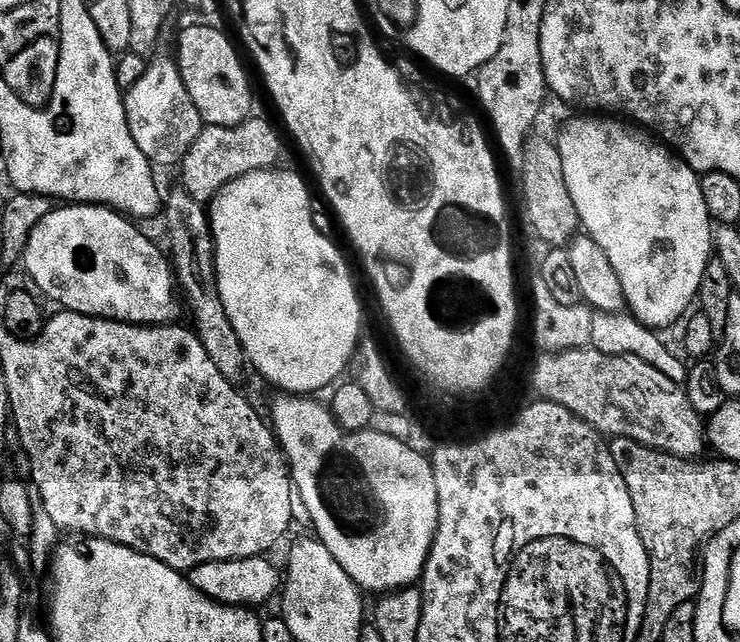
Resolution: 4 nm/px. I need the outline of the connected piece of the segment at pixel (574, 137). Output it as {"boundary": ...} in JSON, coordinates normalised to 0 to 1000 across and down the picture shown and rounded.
{"boundary":[[[800,178],[791,179],[791,182],[791,187],[770,188],[758,202],[757,213],[751,218],[751,243],[757,248],[754,274],[759,282],[761,298],[770,313],[772,329],[777,330],[788,360],[807,382],[815,394],[815,400],[822,405],[830,427],[834,428],[847,474],[847,484],[858,494],[862,503],[876,512],[901,512],[912,505],[915,497],[923,494],[935,477],[932,475],[935,466],[939,464],[941,453],[945,452],[946,441],[951,436],[951,422],[957,417],[957,393],[959,399],[964,391],[964,363],[959,360],[959,338],[946,296],[946,274],[936,268],[928,255],[915,248],[896,223],[888,221],[880,210],[866,204],[864,198],[838,184],[807,184]]]}

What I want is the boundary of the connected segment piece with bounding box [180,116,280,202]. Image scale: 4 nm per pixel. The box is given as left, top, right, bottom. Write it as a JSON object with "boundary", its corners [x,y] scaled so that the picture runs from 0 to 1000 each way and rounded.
{"boundary":[[[345,181],[319,198],[277,195],[266,215],[265,224],[261,226],[257,238],[249,246],[243,268],[246,265],[250,276],[246,276],[250,288],[262,293],[265,310],[273,315],[332,269],[365,265],[374,260],[377,246],[378,218],[374,209],[359,196],[354,181]]]}

